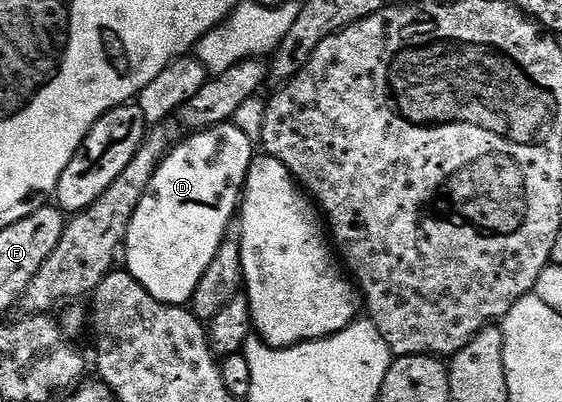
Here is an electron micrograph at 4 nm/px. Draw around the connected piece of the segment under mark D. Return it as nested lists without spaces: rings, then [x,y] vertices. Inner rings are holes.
[[[231,122],[208,128],[205,132],[192,132],[189,137],[189,140],[182,141],[183,139],[181,139],[157,166],[156,173],[153,174],[152,181],[149,182],[144,197],[141,198],[138,206],[133,210],[126,237],[126,247],[122,252],[122,260],[124,256],[125,262],[128,263],[125,264],[126,270],[151,296],[158,298],[158,302],[163,304],[179,304],[181,306],[187,305],[191,301],[202,274],[206,274],[206,266],[210,266],[210,262],[214,259],[214,254],[218,254],[218,246],[224,241],[224,235],[228,233],[229,227],[237,215],[244,191],[244,183],[246,182],[246,174],[250,170],[254,155],[254,149],[252,149],[254,148],[254,141],[246,138],[246,134],[242,134],[242,130],[238,130],[238,126]]]

